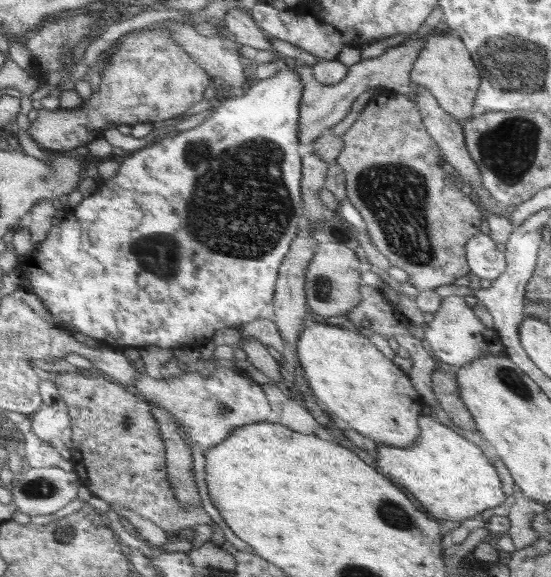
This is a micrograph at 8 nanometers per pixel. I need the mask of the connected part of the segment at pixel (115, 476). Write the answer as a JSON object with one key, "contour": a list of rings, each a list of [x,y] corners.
{"contour":[[[70,371],[58,375],[56,381],[59,391],[71,410],[74,427],[74,472],[81,485],[86,487],[92,496],[104,500],[110,506],[125,506],[124,508],[128,508],[134,514],[152,522],[162,532],[178,532],[186,526],[194,529],[197,525],[208,525],[214,527],[219,537],[217,526],[204,509],[196,509],[194,506],[182,509],[169,480],[167,444],[162,437],[160,425],[156,417],[150,414],[146,402],[122,390],[120,384],[105,375],[89,376]]]}

